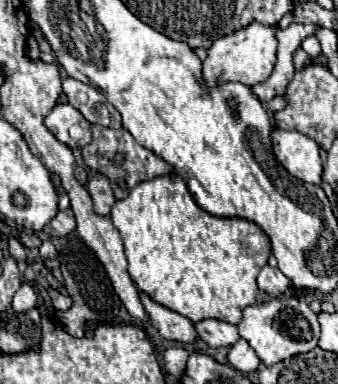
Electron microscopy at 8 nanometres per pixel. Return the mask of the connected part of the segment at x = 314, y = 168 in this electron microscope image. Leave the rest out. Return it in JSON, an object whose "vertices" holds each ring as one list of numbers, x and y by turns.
{"vertices":[[272,129,272,149,276,159,284,165,284,169,304,181,304,183,320,183,322,177,322,161,320,161,320,147,314,139,300,131,286,131,286,129]]}

